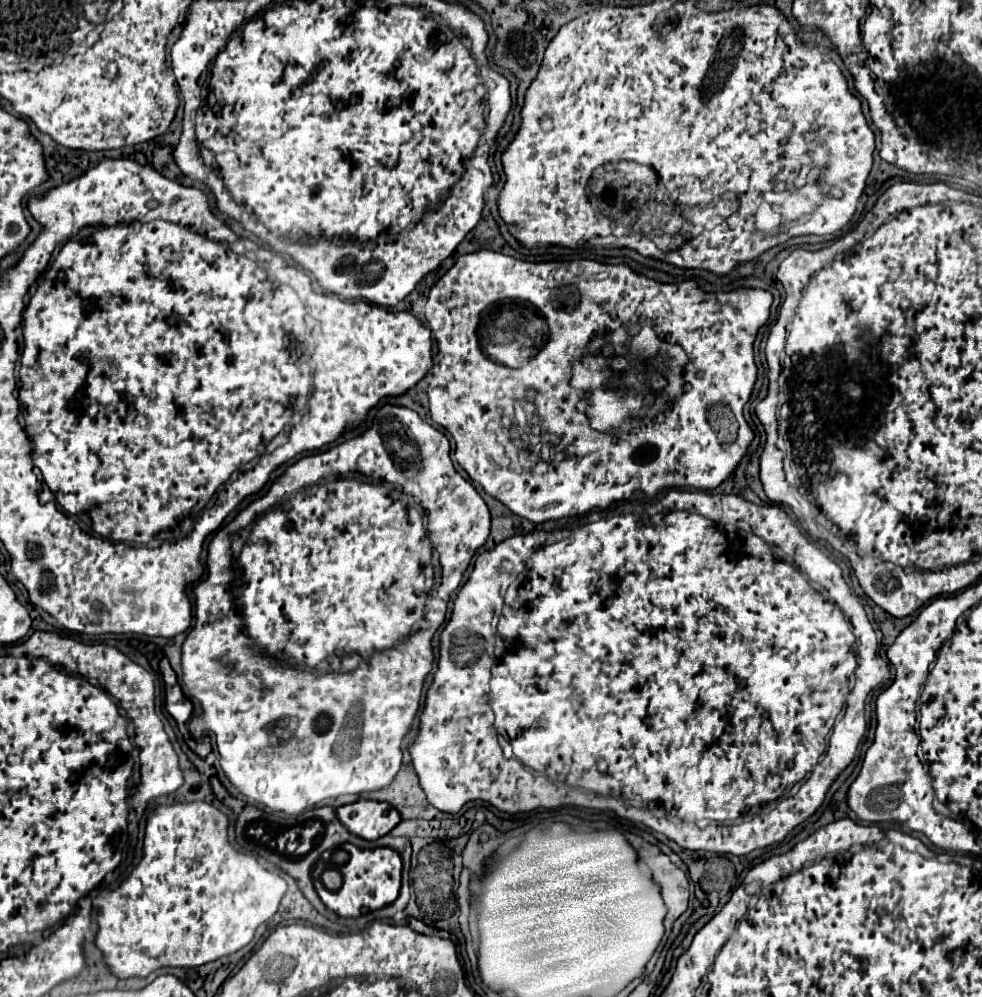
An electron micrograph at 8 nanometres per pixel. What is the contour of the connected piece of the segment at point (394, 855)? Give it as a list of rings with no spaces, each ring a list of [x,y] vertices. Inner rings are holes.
[[[352,846],[350,848],[350,860],[346,866],[340,868],[340,874],[344,878],[344,884],[338,892],[327,890],[320,879],[314,879],[313,884],[317,894],[330,910],[334,910],[338,916],[360,916],[362,908],[368,910],[378,910],[388,904],[392,904],[398,898],[400,892],[400,878],[402,878],[402,858],[396,850],[392,848],[372,848],[372,850],[362,850]]]

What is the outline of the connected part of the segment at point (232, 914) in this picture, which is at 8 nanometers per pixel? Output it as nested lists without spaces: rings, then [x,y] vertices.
[[[180,802],[180,804],[168,804],[168,806],[156,806],[152,810],[152,814],[146,820],[146,834],[144,834],[144,858],[140,860],[140,864],[130,872],[128,878],[124,878],[120,882],[120,886],[116,890],[112,890],[100,904],[98,910],[98,932],[96,932],[96,940],[94,946],[100,950],[104,964],[108,966],[108,970],[118,978],[118,980],[128,980],[128,978],[146,978],[150,976],[154,970],[158,968],[196,968],[208,962],[214,962],[222,956],[230,956],[234,952],[238,952],[240,948],[244,948],[252,938],[254,932],[260,924],[268,922],[280,908],[280,902],[284,898],[284,894],[288,892],[288,884],[286,880],[276,874],[270,872],[266,868],[262,868],[258,864],[258,860],[250,854],[242,854],[238,852],[230,842],[228,842],[228,824],[230,818],[220,812],[216,806],[212,806],[210,802]]]

